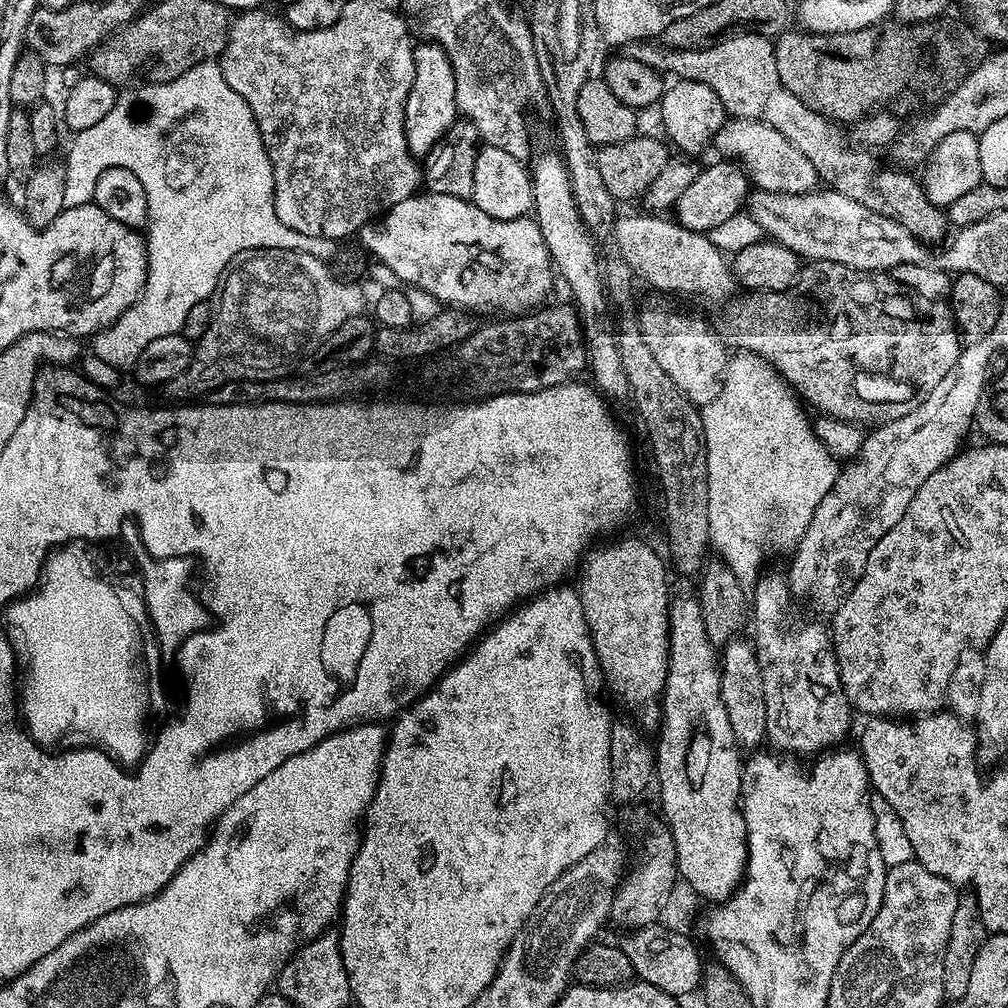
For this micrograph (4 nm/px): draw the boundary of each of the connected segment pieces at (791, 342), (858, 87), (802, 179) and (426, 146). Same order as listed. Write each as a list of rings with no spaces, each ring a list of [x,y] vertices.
[[[814,260],[801,267],[800,276],[786,290],[742,296],[723,305],[721,311],[724,313],[720,316],[718,328],[727,343],[733,349],[752,352],[768,361],[820,414],[833,420],[845,420],[848,424],[879,426],[894,418],[902,418],[909,409],[898,396],[866,394],[862,390],[862,379],[876,382],[884,379],[922,401],[938,382],[942,382],[942,378],[946,378],[946,374],[950,374],[962,351],[962,337],[951,307],[943,299],[932,298],[925,303],[928,305],[920,316],[917,301],[905,294],[887,272],[863,272],[834,262]]]
[[[941,18],[939,20],[927,20],[921,24],[901,24],[899,22],[888,22],[883,26],[871,27],[862,30],[854,30],[853,33],[836,33],[833,36],[820,36],[812,32],[803,30],[785,30],[775,37],[774,47],[776,50],[776,65],[778,66],[778,78],[782,78],[782,86],[794,94],[810,110],[822,114],[827,120],[835,120],[841,126],[852,126],[864,119],[873,110],[879,109],[887,100],[892,100],[895,96],[900,96],[903,92],[925,92],[926,95],[932,96],[935,92],[947,94],[953,92],[983,62],[986,55],[985,41],[979,36],[970,25],[961,22],[959,19],[948,20]]]
[[[728,118],[715,136],[714,148],[724,155],[721,157],[739,164],[748,173],[751,183],[763,192],[802,196],[817,187],[818,177],[810,158],[806,158],[806,154],[802,154],[794,142],[782,138],[778,130],[760,120]]]
[[[420,42],[412,49],[414,54],[414,82],[406,98],[404,111],[404,129],[406,146],[411,156],[427,158],[432,155],[432,148],[450,130],[458,118],[456,95],[454,94],[454,68],[446,50],[435,42]]]

